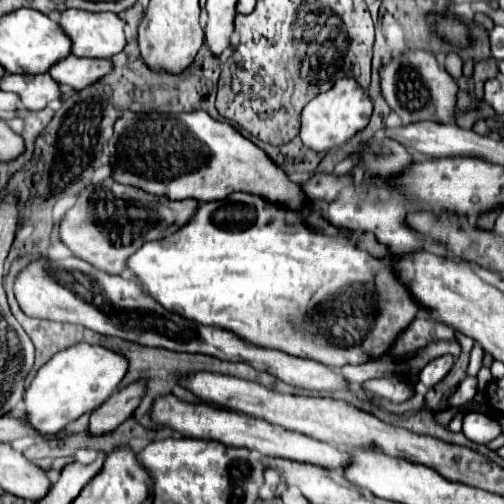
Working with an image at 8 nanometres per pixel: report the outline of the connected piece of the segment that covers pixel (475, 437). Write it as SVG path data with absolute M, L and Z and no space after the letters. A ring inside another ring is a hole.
M467 413L463 417L463 433L467 439L475 443L489 443L497 435L501 435L501 427L495 419L483 413Z

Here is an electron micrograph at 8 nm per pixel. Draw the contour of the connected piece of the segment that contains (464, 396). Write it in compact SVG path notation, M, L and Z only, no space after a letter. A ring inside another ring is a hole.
M469 377L469 379L465 379L465 381L457 387L455 395L451 395L451 399L449 399L449 407L463 405L465 401L473 399L475 393L477 393L477 379L475 379L475 377Z

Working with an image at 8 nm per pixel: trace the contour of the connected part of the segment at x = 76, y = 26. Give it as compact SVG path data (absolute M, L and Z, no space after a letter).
M67 9L59 17L63 33L71 39L71 53L77 57L113 57L125 47L125 23L115 13L89 13L81 9Z

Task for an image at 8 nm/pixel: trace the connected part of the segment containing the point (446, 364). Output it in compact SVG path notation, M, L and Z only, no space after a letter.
M451 355L437 357L437 359L429 361L429 363L421 369L419 381L421 381L425 387L435 387L435 385L449 373L451 367L453 367L453 357L451 357Z

